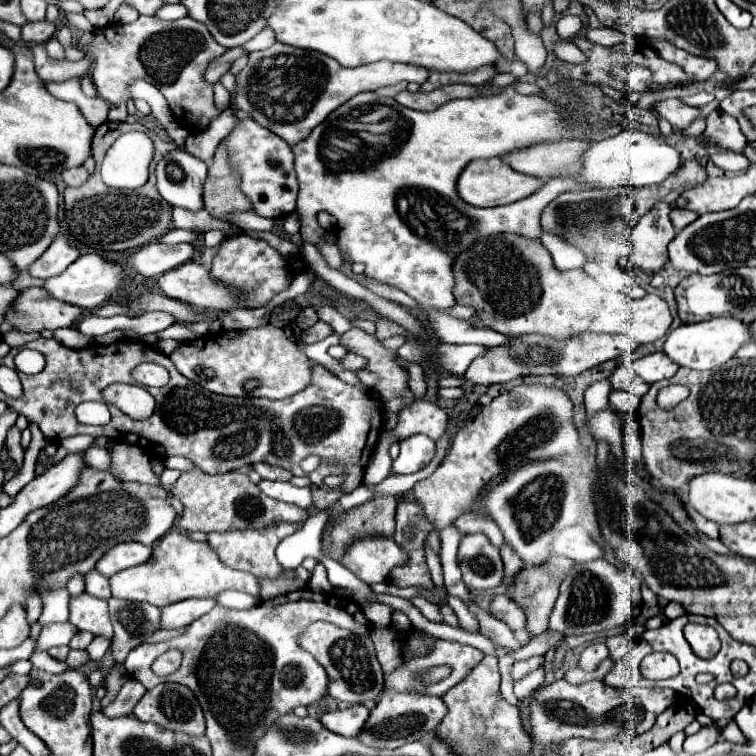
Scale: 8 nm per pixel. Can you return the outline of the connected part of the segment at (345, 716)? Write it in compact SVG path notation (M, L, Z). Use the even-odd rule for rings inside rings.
M362 704L350 706L346 710L326 712L326 714L322 714L322 726L340 736L356 736L360 732L362 724L366 722L368 714L370 714L368 708Z

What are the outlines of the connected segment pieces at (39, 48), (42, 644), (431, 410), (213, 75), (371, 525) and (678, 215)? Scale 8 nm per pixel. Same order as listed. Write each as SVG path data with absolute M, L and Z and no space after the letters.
M28 44L28 46L34 52L36 72L42 80L68 80L68 78L84 76L86 70L90 68L90 58L82 58L78 62L54 60L46 54L44 44Z
M60 622L60 624L48 624L42 628L38 646L36 650L48 650L52 646L66 646L74 638L78 630L70 622Z
M416 400L412 406L404 408L396 422L398 440L412 434L426 434L432 440L440 440L448 426L448 414L434 402Z
M230 48L230 50L226 50L226 52L224 52L220 58L212 60L212 62L208 64L206 72L204 72L206 82L210 82L210 84L218 82L218 80L220 80L220 76L228 72L230 64L232 64L232 62L234 62L238 56L242 56L242 54L246 54L242 48Z
M376 496L370 502L352 508L352 512L330 530L334 544L332 558L342 560L346 550L360 538L390 538L394 534L394 510L396 496Z
M674 208L674 210L670 212L670 220L672 220L676 232L680 232L680 230L686 228L688 224L692 224L696 218L698 218L696 212L690 212L690 210L684 210L684 208Z

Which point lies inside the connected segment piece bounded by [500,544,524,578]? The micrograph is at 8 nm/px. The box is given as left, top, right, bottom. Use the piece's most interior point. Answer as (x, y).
(512, 563)

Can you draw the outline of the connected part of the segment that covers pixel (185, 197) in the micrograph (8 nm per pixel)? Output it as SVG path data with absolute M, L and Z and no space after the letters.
M184 148L170 150L156 164L156 188L160 196L186 210L202 210L202 186L206 180L206 162Z

